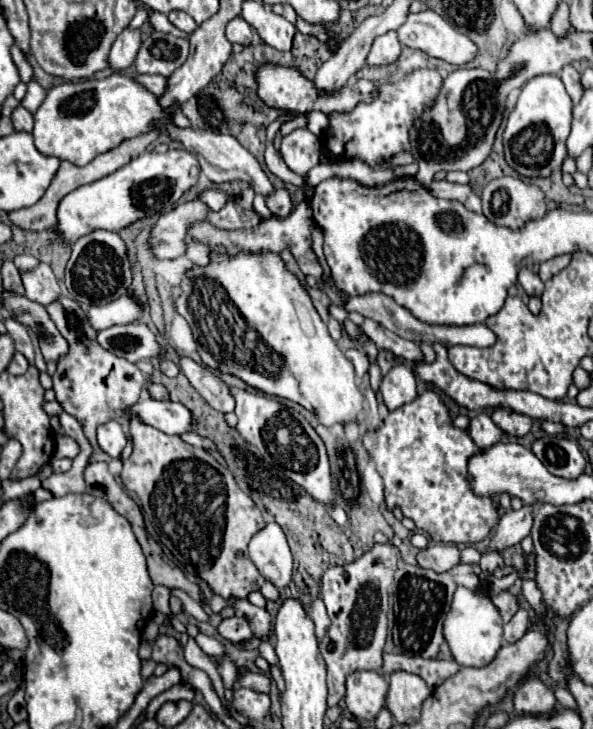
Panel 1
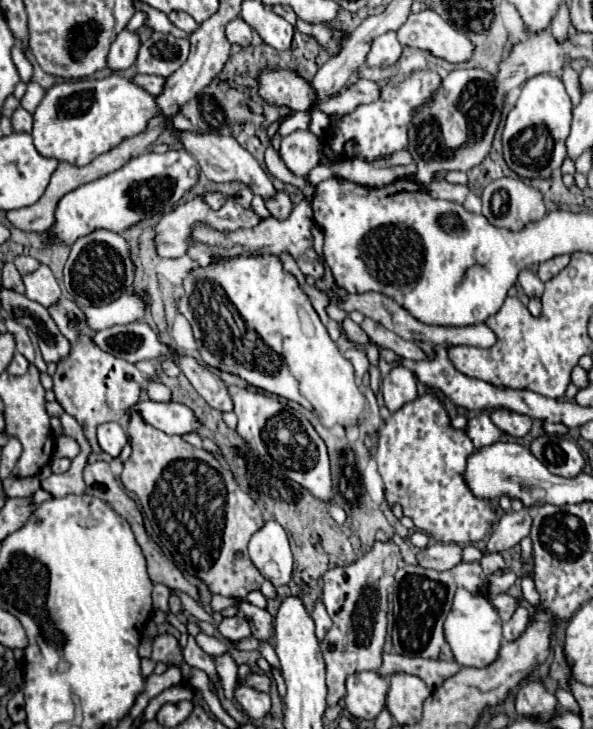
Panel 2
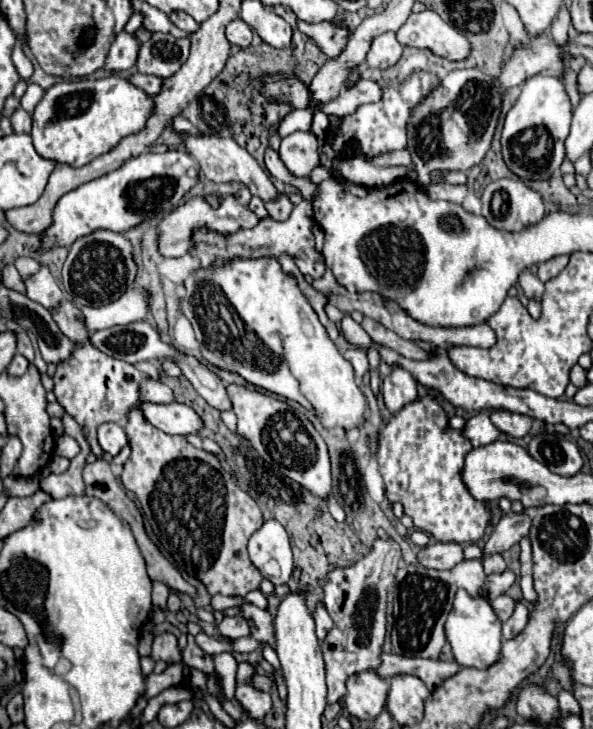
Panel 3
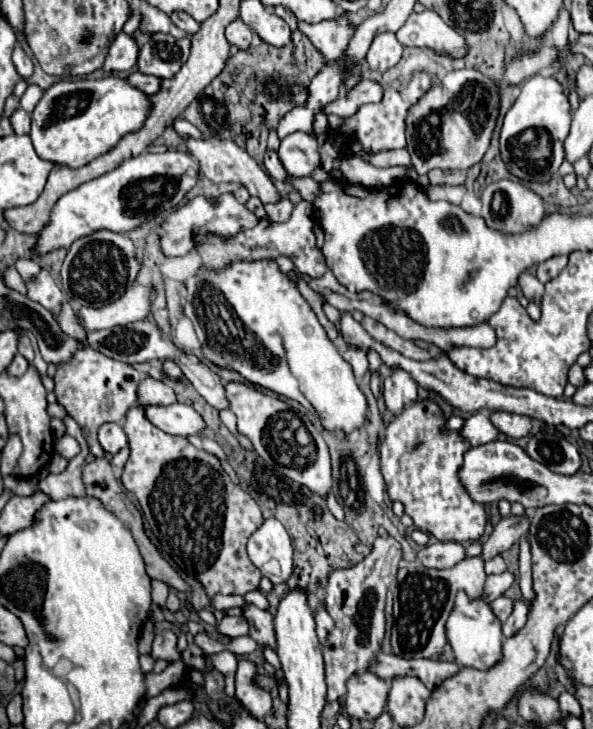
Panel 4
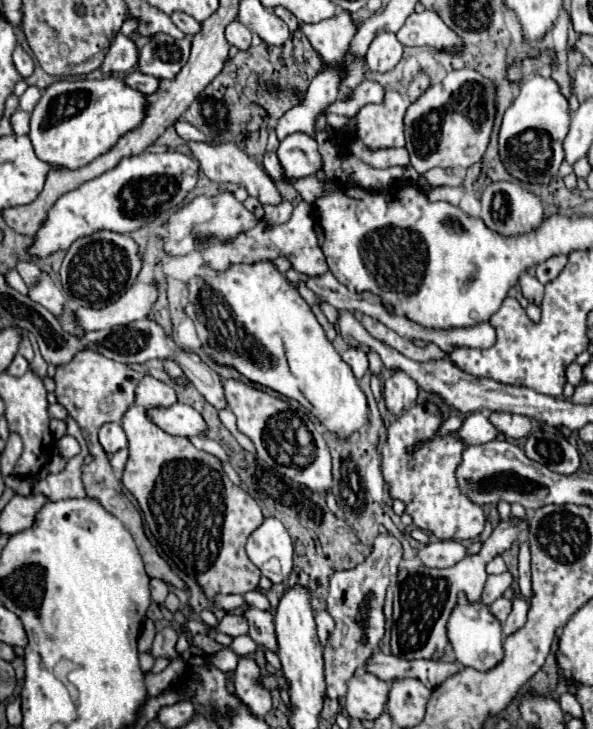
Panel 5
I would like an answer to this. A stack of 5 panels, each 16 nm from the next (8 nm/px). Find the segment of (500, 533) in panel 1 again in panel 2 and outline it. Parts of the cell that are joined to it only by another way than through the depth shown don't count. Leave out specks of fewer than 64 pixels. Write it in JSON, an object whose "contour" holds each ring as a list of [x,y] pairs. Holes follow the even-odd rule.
{"contour":[[[528,508],[520,512],[508,512],[500,518],[500,522],[494,526],[494,532],[486,544],[486,554],[490,552],[504,552],[518,544],[524,536],[530,534],[532,516]]]}

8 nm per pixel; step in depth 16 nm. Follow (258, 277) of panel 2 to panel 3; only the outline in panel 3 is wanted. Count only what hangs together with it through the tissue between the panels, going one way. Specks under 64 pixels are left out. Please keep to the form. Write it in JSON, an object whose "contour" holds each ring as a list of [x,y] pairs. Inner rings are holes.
{"contour":[[[276,258],[260,260],[232,260],[222,268],[198,270],[184,282],[186,298],[182,302],[182,314],[192,322],[198,342],[202,344],[202,356],[212,366],[238,372],[246,382],[270,390],[288,400],[296,400],[306,410],[314,412],[324,428],[352,430],[362,426],[366,412],[366,396],[360,392],[352,364],[348,364],[334,342],[328,338],[316,312],[302,296],[296,280],[282,272]]]}

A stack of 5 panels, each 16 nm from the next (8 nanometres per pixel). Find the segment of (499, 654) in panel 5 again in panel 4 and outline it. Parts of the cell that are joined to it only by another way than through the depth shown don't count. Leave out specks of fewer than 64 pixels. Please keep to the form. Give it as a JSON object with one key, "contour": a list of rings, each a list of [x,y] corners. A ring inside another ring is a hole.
{"contour":[[[458,592],[456,606],[448,618],[446,624],[448,642],[456,654],[456,660],[462,666],[470,666],[476,670],[488,670],[496,662],[500,662],[502,656],[502,626],[500,620],[492,614],[490,606],[482,600],[470,600],[466,592]]]}

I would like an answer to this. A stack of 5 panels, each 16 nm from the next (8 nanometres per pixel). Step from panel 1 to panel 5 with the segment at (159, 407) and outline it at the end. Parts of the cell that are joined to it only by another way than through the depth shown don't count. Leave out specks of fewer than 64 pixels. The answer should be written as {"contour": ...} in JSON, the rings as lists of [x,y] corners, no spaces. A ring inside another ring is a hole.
{"contour":[[[176,402],[170,408],[152,408],[150,410],[152,420],[168,434],[172,436],[200,436],[206,432],[206,422],[200,416],[200,412],[196,412],[192,406],[188,404],[180,404]]]}

